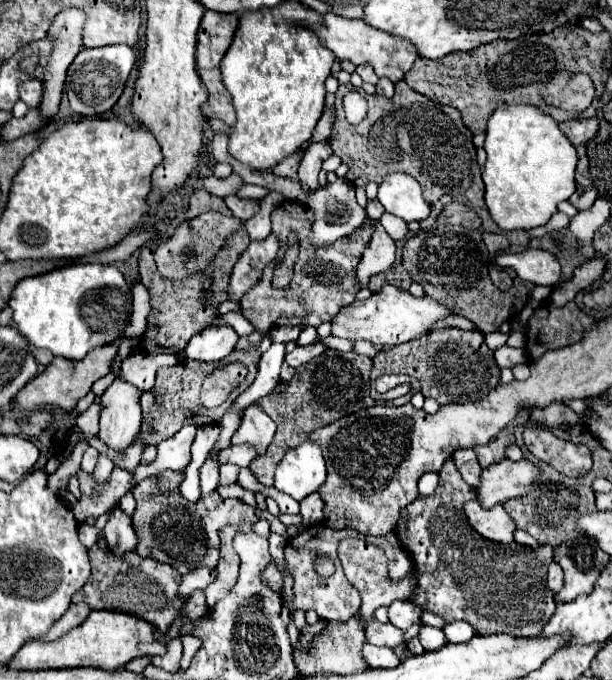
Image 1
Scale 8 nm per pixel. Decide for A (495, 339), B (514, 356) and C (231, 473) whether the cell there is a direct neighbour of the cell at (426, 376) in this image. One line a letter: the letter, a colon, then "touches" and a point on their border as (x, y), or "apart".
A: touches (486, 343)
B: touches (495, 361)
C: apart

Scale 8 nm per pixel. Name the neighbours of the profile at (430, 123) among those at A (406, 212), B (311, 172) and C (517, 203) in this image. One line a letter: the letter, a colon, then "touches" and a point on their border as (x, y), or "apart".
A: touches (414, 178)
B: touches (330, 146)
C: touches (484, 188)

